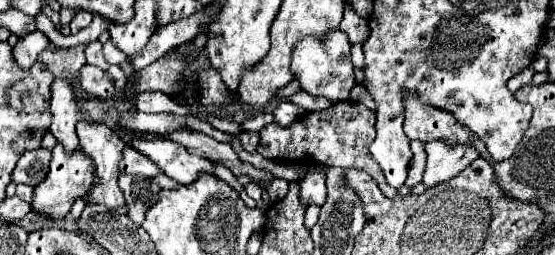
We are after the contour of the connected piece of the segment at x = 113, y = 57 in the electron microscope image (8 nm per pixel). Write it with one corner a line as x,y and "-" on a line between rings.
108,41
104,45
104,57
108,63
124,63
124,59
126,59
126,55
112,41

